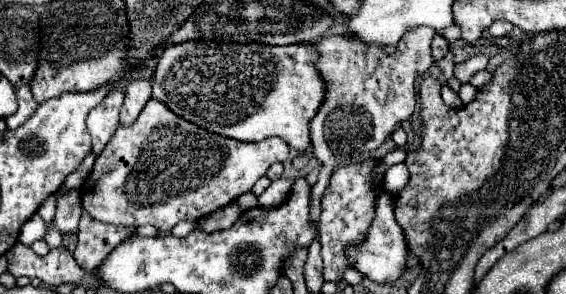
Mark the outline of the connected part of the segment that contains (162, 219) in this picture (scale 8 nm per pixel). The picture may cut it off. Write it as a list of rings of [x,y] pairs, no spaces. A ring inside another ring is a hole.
[[[151,98],[131,126],[119,124],[111,142],[97,156],[93,172],[81,186],[81,202],[93,220],[115,226],[151,224],[161,234],[169,234],[179,220],[199,220],[235,202],[265,176],[273,162],[287,158],[285,140],[267,138],[259,144],[227,140],[179,120]]]

